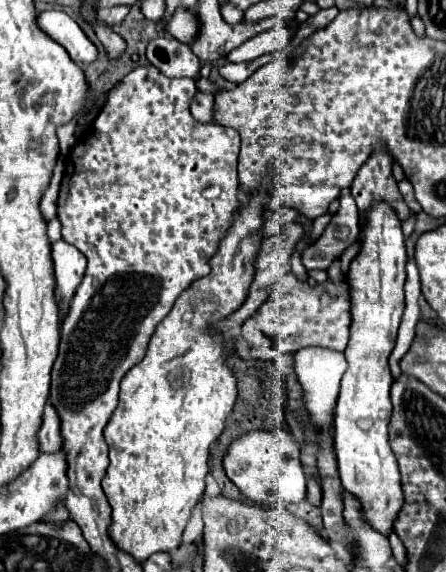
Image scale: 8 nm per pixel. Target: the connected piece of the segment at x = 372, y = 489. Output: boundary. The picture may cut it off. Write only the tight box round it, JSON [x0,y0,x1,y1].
[333,199,407,535]

